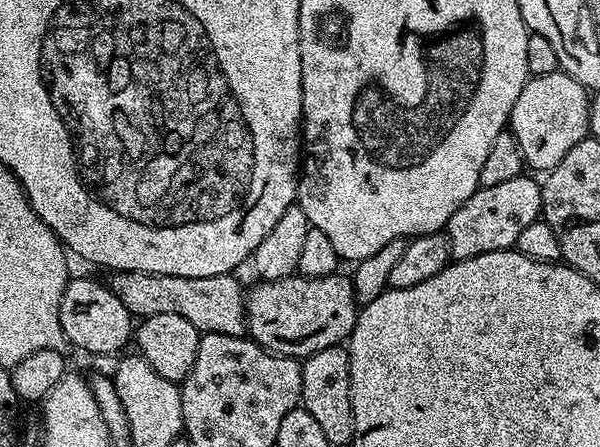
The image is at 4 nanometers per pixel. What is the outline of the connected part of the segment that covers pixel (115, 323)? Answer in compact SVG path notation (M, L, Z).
M70 278L59 301L59 321L66 340L89 355L116 356L126 350L124 347L128 343L130 346L135 335L135 319L130 315L127 305L123 305L113 290L97 279Z

